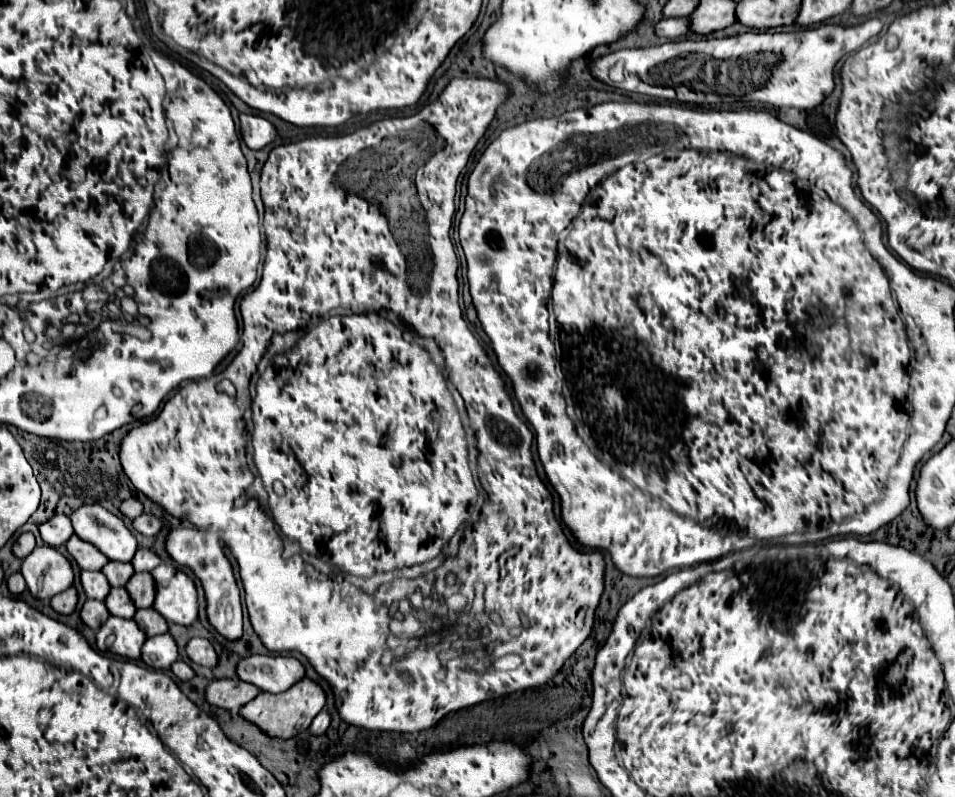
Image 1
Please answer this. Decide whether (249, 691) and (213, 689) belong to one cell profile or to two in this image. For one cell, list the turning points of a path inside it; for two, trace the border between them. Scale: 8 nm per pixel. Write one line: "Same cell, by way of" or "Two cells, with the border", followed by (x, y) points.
Same cell, by way of (225, 689)

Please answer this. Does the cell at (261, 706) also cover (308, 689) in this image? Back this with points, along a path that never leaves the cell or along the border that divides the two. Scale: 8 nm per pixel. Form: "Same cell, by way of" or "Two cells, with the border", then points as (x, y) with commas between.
Same cell, by way of (286, 711)

